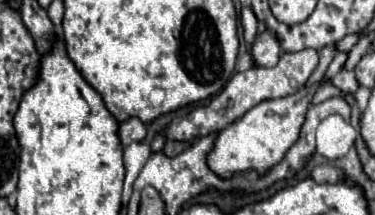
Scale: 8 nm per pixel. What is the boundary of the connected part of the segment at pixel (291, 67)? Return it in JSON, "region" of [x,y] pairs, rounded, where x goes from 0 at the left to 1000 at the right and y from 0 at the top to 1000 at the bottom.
{"region":[[[805,228],[805,237],[789,237],[789,247],[752,247],[741,302],[725,312],[725,321],[672,312],[651,340],[624,340],[619,367],[608,377],[608,395],[581,442],[571,442],[549,488],[512,507],[475,572],[453,572],[437,600],[437,628],[448,647],[469,647],[469,656],[517,656],[523,637],[544,637],[555,619],[592,609],[597,591],[608,591],[613,572],[640,553],[640,535],[651,535],[672,498],[683,498],[688,479],[789,433],[805,395],[816,395],[821,358],[843,321],[843,302],[848,302],[848,237],[843,228]]]}

